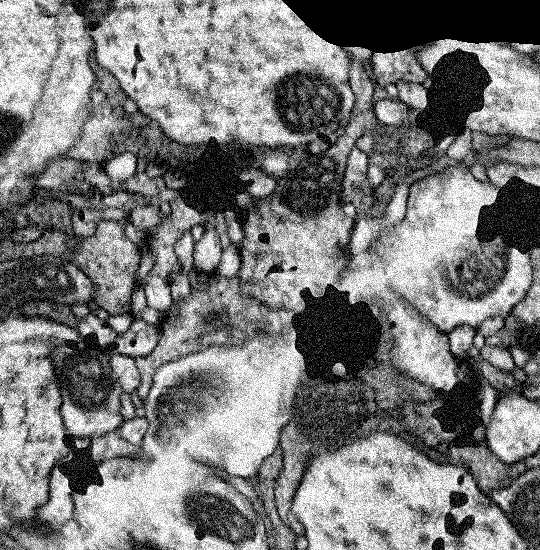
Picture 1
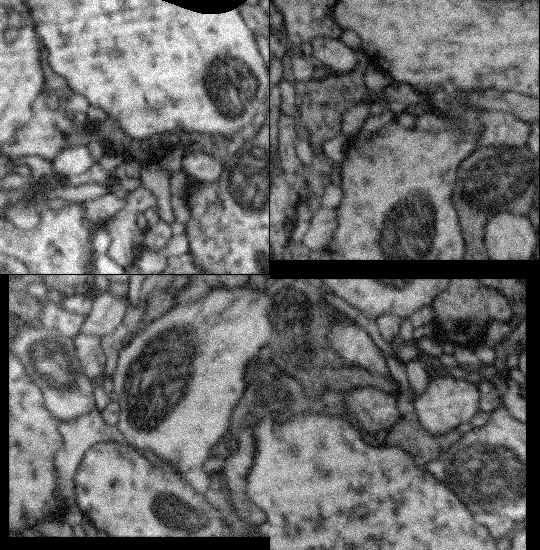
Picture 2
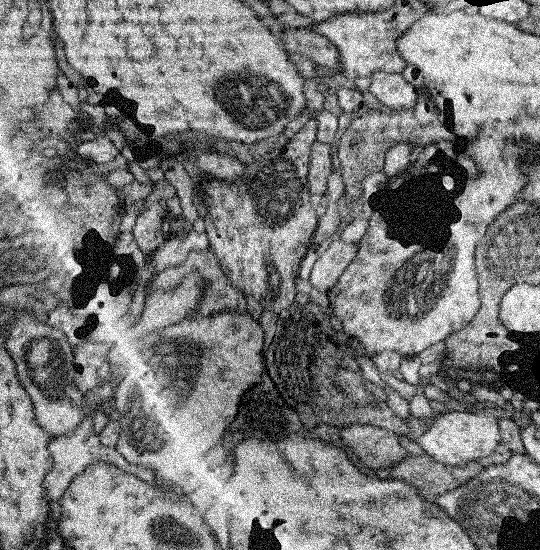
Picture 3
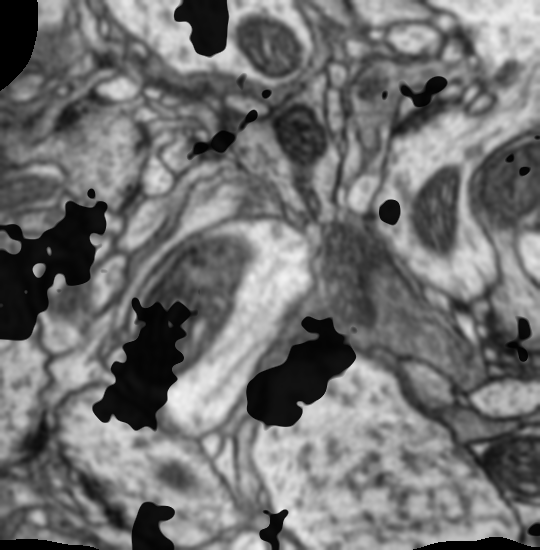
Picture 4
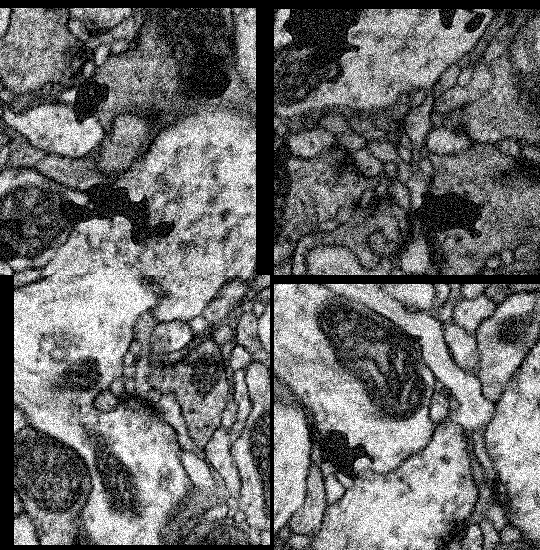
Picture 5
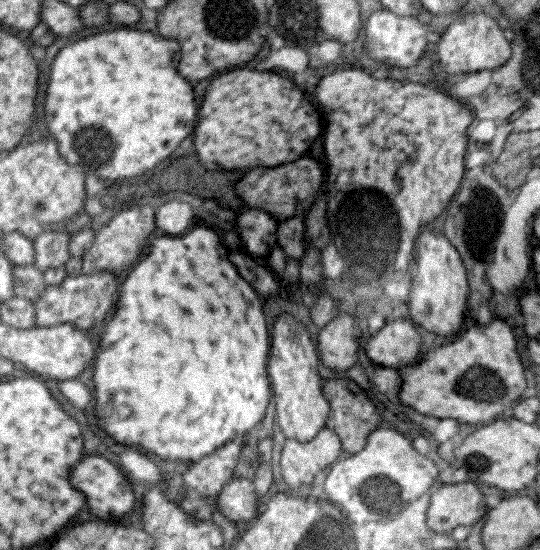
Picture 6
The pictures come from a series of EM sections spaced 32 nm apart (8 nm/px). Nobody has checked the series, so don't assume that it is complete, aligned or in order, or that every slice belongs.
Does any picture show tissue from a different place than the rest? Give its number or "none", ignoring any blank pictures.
6

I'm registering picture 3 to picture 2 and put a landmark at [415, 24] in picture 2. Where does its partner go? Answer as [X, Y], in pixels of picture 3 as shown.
[465, 55]

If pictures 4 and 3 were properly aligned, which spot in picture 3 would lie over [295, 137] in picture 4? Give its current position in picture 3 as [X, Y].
[270, 198]

